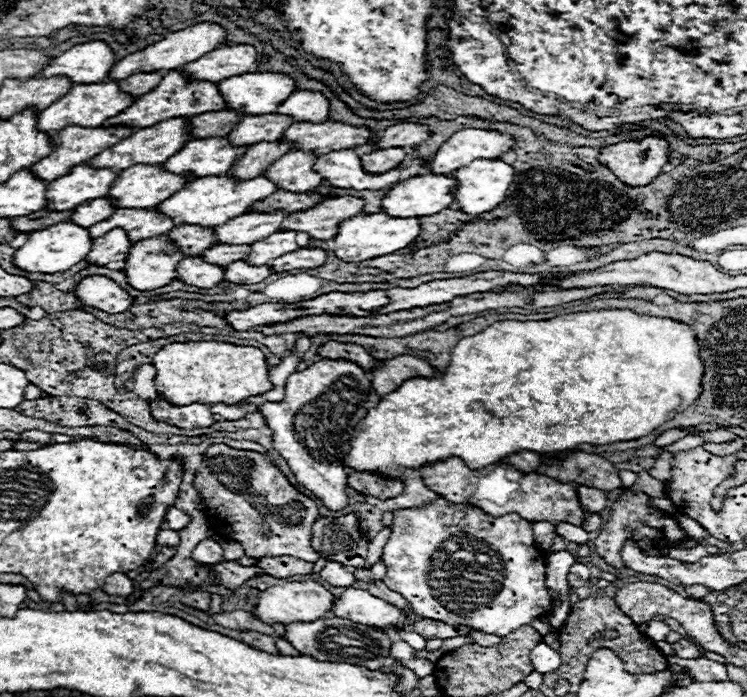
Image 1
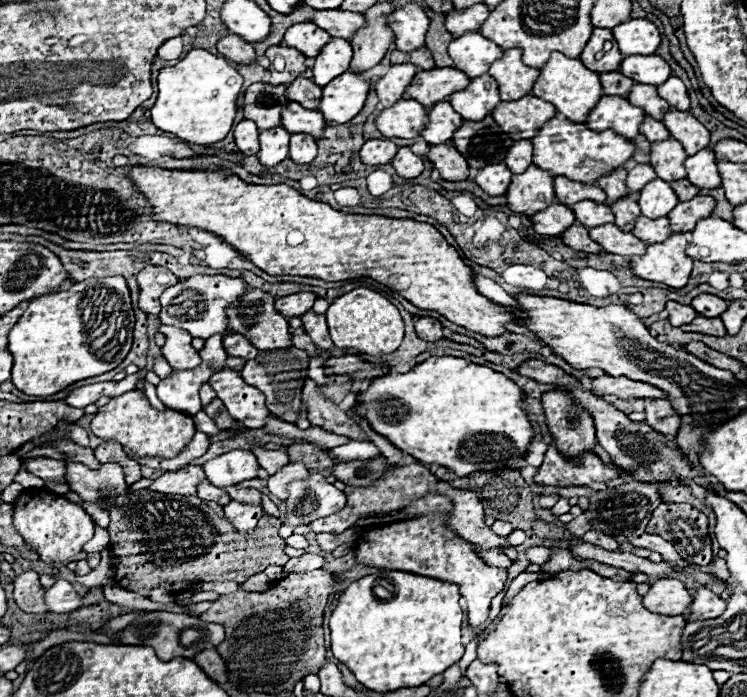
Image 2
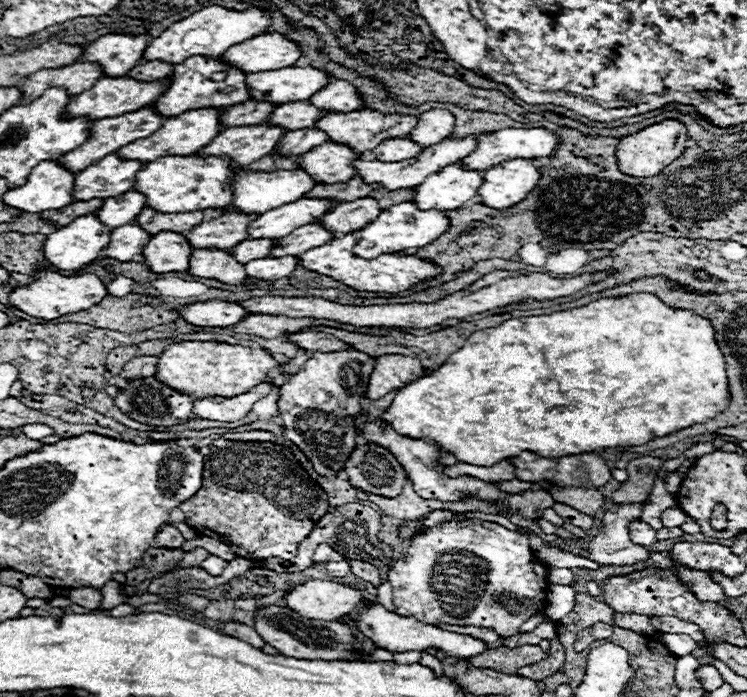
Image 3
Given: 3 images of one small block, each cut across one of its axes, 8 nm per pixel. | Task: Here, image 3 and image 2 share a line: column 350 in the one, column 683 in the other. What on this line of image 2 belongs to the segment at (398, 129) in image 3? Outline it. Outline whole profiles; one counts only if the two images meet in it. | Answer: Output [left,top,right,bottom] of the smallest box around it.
[662,106,710,156]

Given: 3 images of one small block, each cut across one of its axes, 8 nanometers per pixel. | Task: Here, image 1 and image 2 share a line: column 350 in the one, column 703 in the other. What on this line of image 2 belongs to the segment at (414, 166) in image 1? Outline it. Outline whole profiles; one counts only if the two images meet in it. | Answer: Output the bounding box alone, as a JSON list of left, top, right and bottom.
[684,150,722,188]

